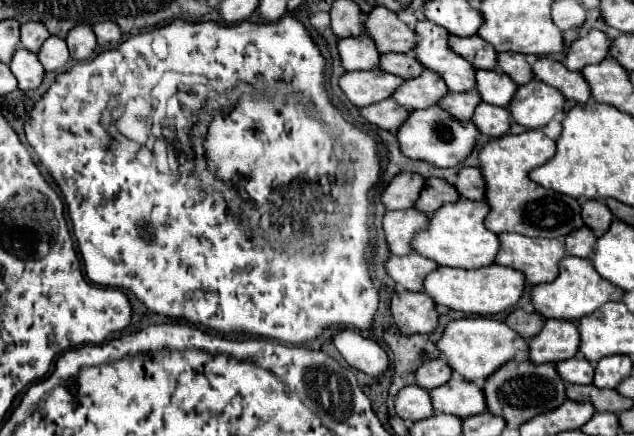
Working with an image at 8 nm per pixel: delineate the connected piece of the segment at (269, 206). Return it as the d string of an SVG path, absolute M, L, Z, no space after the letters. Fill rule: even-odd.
M282 16L282 20L276 20L276 22L262 22L262 24L238 22L238 24L232 24L232 26L215 25L213 21L195 23L186 22L186 20L174 20L168 26L154 28L154 30L142 32L138 36L132 36L126 42L122 42L118 48L100 52L92 60L74 64L70 70L58 74L56 82L50 86L50 90L42 96L42 100L30 112L30 124L24 126L26 140L34 148L34 152L38 154L42 166L46 166L50 170L52 178L56 180L56 184L60 186L60 190L64 194L64 200L68 204L68 212L70 212L70 218L72 218L74 236L78 240L78 248L80 248L80 254L84 258L86 276L94 284L122 288L122 290L128 290L128 292L136 294L136 298L140 302L144 302L146 308L150 308L152 312L192 322L194 326L214 328L214 330L220 330L220 332L258 334L258 336L266 336L266 338L288 345L310 342L310 340L318 338L326 326L334 326L334 324L336 326L354 326L354 328L360 328L360 330L368 328L372 324L372 320L374 320L376 310L378 310L378 284L368 276L368 266L366 266L366 260L364 260L364 250L366 250L366 244L368 244L367 212L369 208L366 194L368 194L368 188L378 180L378 172L380 172L374 138L366 136L356 126L348 124L342 118L342 114L330 104L328 92L324 88L324 66L326 66L326 62L324 62L318 46L314 43L310 34L306 32L306 28L302 26L302 22L298 22L296 18ZM166 70L174 70L174 72L180 72L180 74L200 74L200 76L204 76L208 80L216 80L216 84L220 84L220 86L236 86L238 82L248 82L253 87L253 94L243 95L240 98L238 108L234 108L234 110L226 108L222 114L216 114L216 120L212 120L212 126L208 130L208 138L204 142L204 146L206 146L208 168L210 168L210 172L212 172L216 180L234 184L238 190L242 190L246 194L256 194L256 200L262 198L262 200L256 202L256 228L254 228L254 232L248 226L240 224L240 220L236 220L228 212L228 206L222 204L222 200L218 205L215 195L206 195L198 188L182 188L174 174L164 176L154 166L144 168L142 164L138 164L138 160L136 160L136 142L132 142L126 136L118 134L114 124L108 122L112 118L114 108L126 104L132 96L136 96L134 92L144 92L145 88L148 88L148 84L156 84Z

